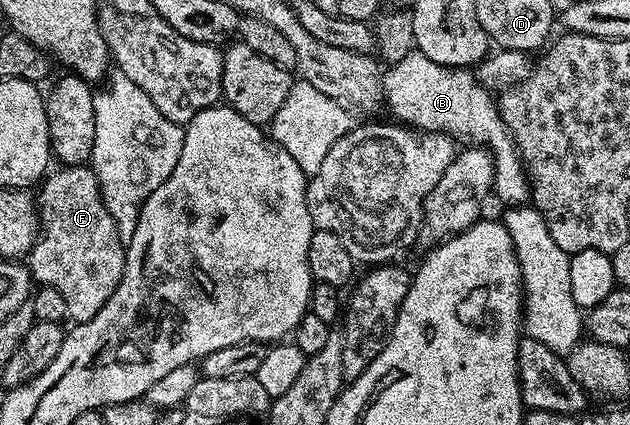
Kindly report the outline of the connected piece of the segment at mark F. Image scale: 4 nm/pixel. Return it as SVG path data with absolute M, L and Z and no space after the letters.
M64 165L56 170L43 178L37 193L41 228L31 247L29 268L39 285L61 291L68 318L82 323L93 319L117 291L127 251L121 235L117 235L117 223L105 207L94 171L87 165Z

